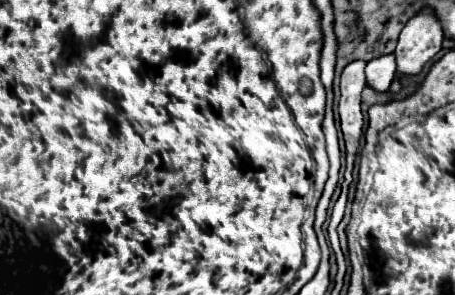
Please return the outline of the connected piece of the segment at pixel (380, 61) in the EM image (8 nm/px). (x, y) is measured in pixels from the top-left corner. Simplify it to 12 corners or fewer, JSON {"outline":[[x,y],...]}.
{"outline":[[395,56],[375,58],[365,68],[367,86],[387,92],[395,78]]}

